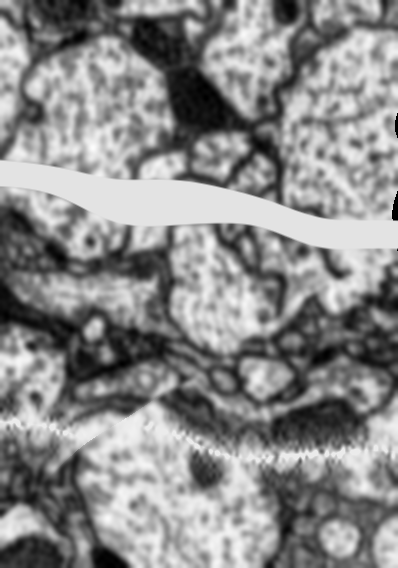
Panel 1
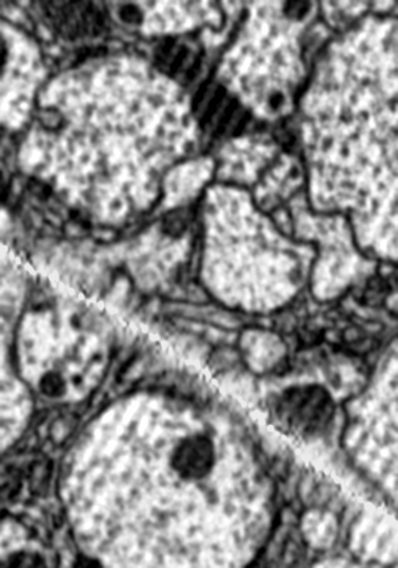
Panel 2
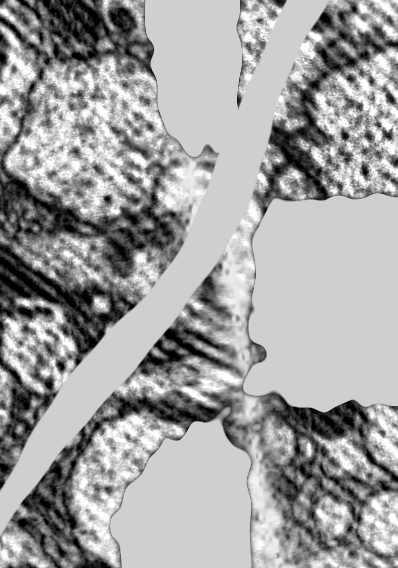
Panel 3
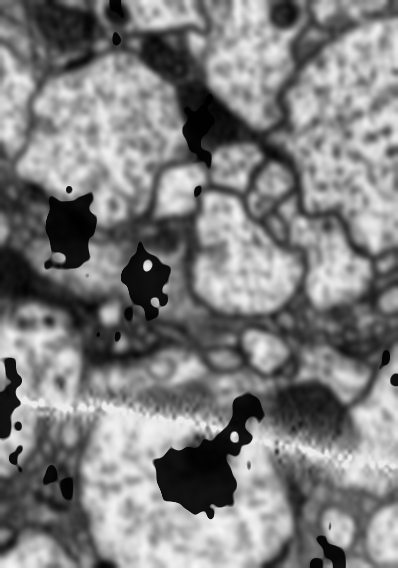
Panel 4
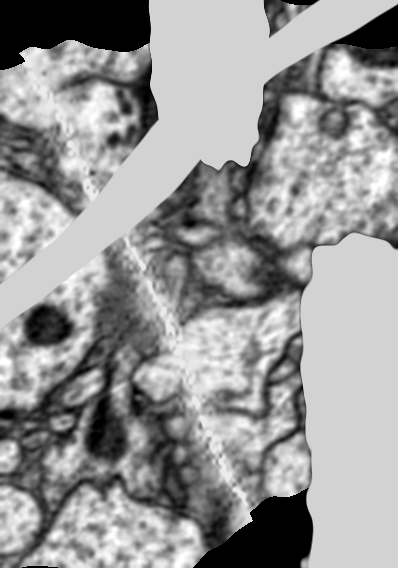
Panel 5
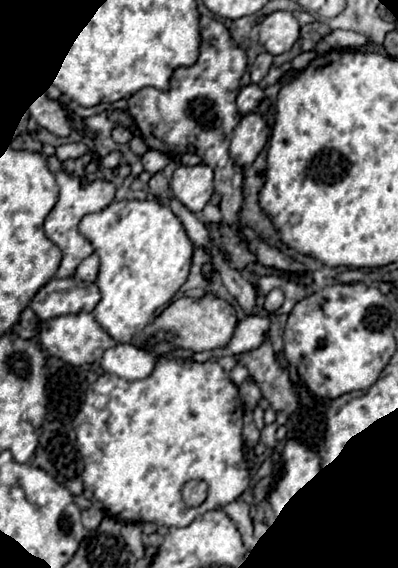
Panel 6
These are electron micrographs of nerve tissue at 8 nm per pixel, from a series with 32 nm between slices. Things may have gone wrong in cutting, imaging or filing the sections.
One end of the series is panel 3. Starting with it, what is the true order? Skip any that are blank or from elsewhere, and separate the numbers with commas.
3, 4, 1, 2, 5, 6

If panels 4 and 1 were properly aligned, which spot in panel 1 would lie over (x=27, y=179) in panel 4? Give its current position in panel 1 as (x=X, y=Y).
(x=9, y=205)

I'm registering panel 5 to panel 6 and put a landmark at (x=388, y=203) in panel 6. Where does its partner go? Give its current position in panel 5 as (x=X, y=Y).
(x=0, y=231)

